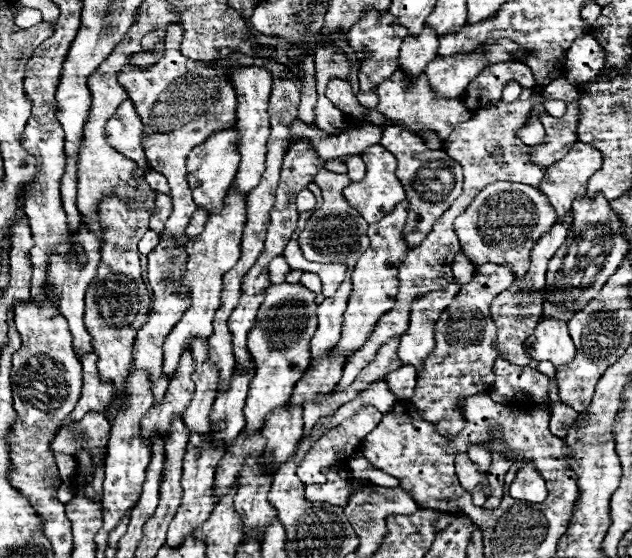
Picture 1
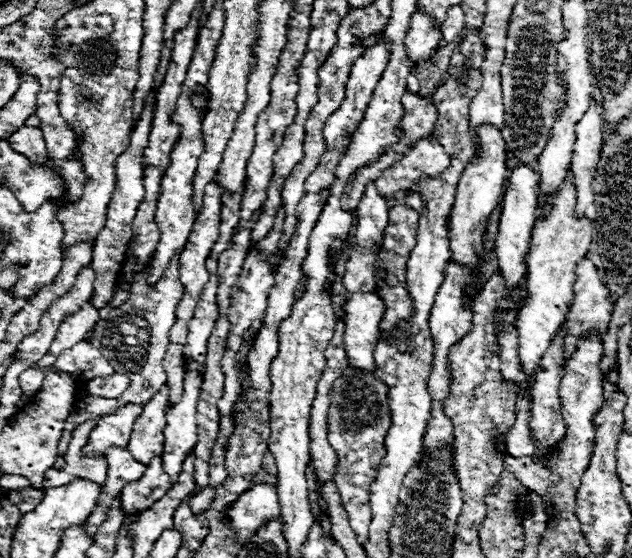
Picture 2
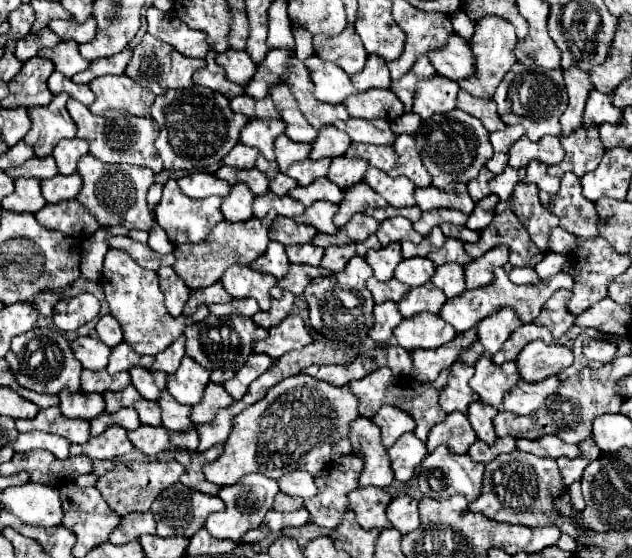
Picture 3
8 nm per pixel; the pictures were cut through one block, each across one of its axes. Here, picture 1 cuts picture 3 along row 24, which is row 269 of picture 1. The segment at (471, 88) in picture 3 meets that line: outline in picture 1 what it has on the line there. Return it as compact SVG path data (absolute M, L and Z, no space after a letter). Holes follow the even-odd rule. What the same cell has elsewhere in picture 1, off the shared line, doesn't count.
M480 264L472 280L460 286L460 292L442 312L434 328L436 348L424 360L424 368L418 372L418 386L410 402L420 408L422 416L432 422L440 434L454 436L464 426L460 416L458 402L466 396L480 392L490 392L496 380L494 360L498 358L496 348L496 324L490 318L492 300L510 288L514 282L514 272L504 264ZM454 338L472 338L472 340L454 340Z

